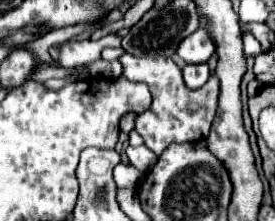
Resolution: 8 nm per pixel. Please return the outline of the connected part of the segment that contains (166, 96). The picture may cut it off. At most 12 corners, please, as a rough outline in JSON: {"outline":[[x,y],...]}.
{"outline":[[123,53],[151,107],[135,131],[151,151],[209,135],[219,79],[187,89],[171,57]]}

